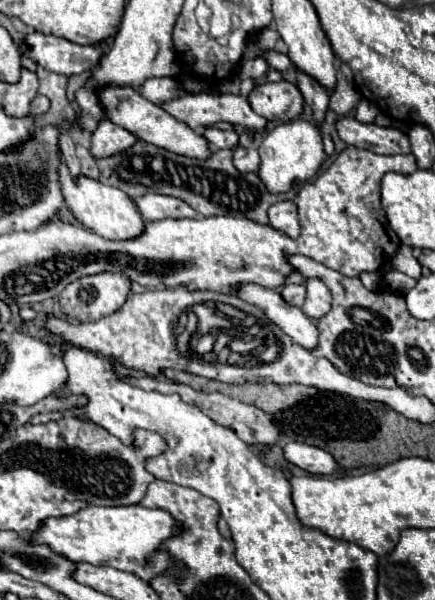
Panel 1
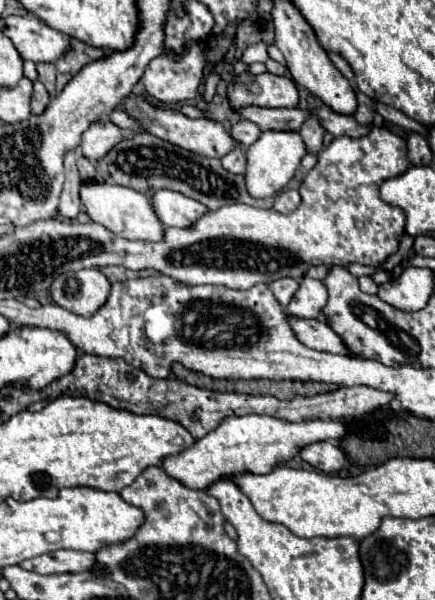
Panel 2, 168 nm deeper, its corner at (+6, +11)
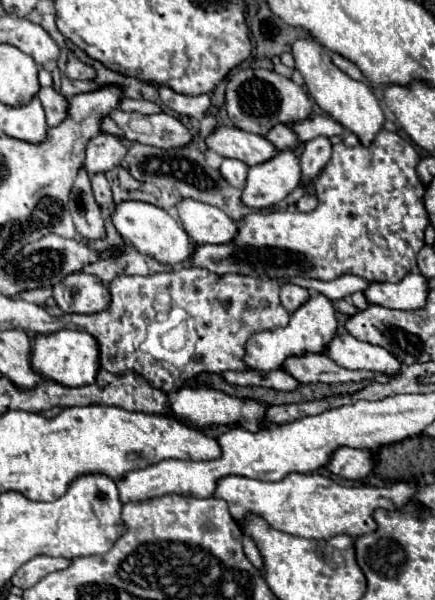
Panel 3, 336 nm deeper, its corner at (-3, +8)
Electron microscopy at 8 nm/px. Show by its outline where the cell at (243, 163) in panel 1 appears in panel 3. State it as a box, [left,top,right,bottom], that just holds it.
[221,160,249,188]

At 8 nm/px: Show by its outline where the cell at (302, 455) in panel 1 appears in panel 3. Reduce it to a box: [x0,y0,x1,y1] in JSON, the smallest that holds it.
[327,446,373,480]

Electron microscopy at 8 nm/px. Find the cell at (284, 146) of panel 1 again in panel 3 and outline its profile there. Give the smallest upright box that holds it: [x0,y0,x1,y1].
[243,148,301,208]

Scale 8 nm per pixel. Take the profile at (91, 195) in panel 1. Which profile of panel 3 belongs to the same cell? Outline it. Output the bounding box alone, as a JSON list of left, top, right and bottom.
[111,200,195,264]

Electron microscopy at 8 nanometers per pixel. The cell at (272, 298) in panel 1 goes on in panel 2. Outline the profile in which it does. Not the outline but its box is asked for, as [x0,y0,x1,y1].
[288,317,354,357]

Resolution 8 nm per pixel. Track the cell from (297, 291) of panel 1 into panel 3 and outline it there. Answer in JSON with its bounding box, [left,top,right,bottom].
[281,282,309,312]

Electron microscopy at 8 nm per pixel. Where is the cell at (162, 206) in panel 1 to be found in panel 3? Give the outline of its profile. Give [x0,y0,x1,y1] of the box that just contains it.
[175,198,237,244]

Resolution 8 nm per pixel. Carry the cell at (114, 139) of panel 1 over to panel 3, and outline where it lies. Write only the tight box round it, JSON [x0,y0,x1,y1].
[83,132,127,174]

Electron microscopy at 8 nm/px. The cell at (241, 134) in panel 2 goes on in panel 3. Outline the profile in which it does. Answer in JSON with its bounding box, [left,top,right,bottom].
[263,124,299,150]

